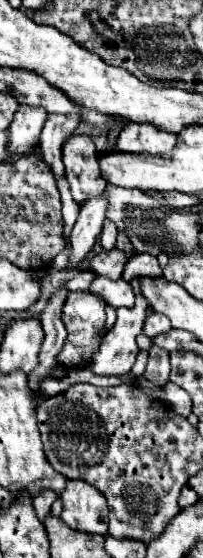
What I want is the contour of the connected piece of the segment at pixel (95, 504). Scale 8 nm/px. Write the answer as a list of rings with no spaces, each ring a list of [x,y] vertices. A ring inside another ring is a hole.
[[[68,480],[66,490],[62,490],[64,510],[60,518],[74,530],[90,534],[108,532],[108,504],[104,494],[88,482]]]

